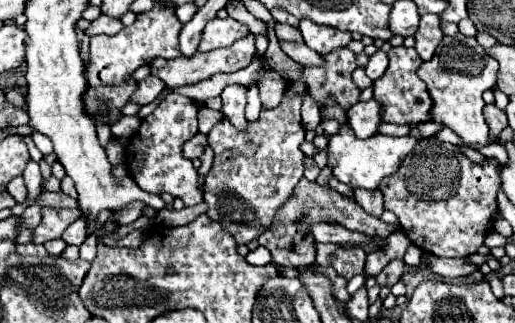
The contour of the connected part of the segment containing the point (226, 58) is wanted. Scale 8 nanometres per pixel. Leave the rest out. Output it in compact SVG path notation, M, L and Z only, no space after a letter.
M246 34L246 38L240 38L238 42L234 42L228 48L218 48L218 50L210 50L210 52L196 52L196 54L192 54L192 58L186 58L184 54L180 54L174 60L154 58L150 62L150 66L152 66L152 74L162 78L166 82L166 86L176 88L176 86L186 86L186 84L196 84L200 80L206 80L206 78L218 74L218 72L236 72L240 68L246 68L254 56L256 56L256 36Z

